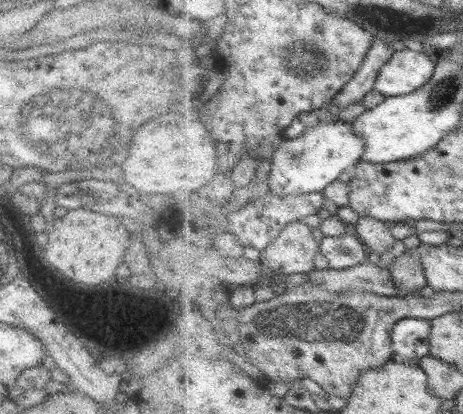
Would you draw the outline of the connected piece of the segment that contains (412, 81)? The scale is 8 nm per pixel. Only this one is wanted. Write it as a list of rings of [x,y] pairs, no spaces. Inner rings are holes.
[[[409,49],[397,51],[382,70],[376,88],[388,97],[413,93],[434,80],[437,67],[438,63],[427,53]]]

